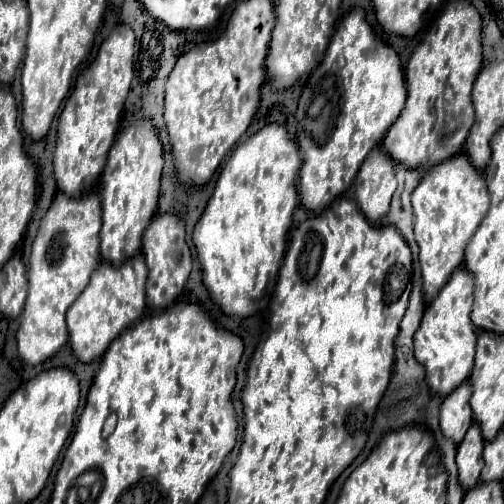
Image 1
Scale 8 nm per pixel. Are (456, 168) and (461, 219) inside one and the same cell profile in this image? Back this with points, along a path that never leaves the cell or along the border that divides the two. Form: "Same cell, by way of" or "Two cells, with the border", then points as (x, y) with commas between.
Same cell, by way of (455, 207)

